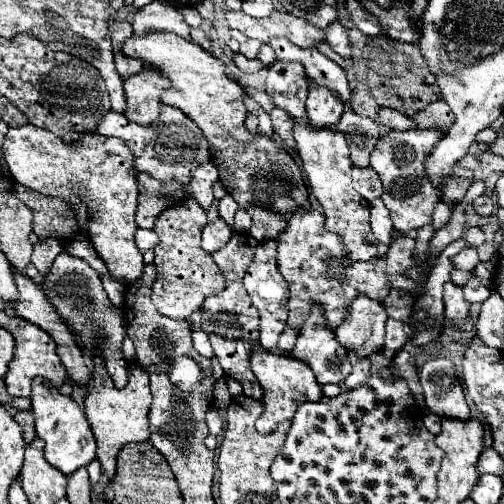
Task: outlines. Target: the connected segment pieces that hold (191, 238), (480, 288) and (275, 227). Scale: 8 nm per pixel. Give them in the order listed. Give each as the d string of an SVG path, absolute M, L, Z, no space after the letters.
M187 194L179 204L165 208L155 220L155 234L161 238L153 248L157 280L153 284L151 300L155 308L169 318L185 320L189 314L203 306L203 300L211 294L219 294L225 288L225 276L213 262L211 254L201 248L201 230L207 224L207 214L199 202Z
M475 276L463 286L463 296L467 302L483 302L489 294L489 288L483 286Z
M253 206L249 214L253 218L253 226L249 232L259 242L277 240L287 228L287 222L283 222L283 218L275 218L275 214L267 214L267 210L259 210L257 206Z

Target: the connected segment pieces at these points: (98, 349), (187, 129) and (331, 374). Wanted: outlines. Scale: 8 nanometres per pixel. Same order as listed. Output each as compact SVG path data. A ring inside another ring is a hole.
M59 254L51 264L49 272L43 276L43 292L47 300L53 304L61 320L75 334L77 344L91 356L101 356L109 376L113 378L117 388L125 388L127 384L127 364L123 360L121 342L125 336L125 316L119 308L115 308L103 288L103 280L95 268L91 268L83 258L71 254Z
M163 106L159 122L155 122L151 126L133 124L123 114L111 110L99 122L97 134L127 140L127 146L131 148L133 158L135 158L135 168L139 172L143 172L151 178L163 180L163 182L175 180L175 182L187 186L193 170L199 164L209 162L209 144L207 144L203 132L199 130L199 126L193 120L189 120L181 110L177 110L173 106Z
M315 306L307 322L303 324L291 356L305 362L315 372L319 384L343 384L345 376L351 372L347 352L341 350L335 334L323 328L323 310L319 310L319 306Z

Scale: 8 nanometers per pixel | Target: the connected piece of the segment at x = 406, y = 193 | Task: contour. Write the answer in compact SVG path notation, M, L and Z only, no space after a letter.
M439 126L427 130L415 128L405 132L391 130L387 136L379 138L375 150L371 152L371 168L381 176L385 186L385 194L381 196L381 200L389 208L393 226L399 232L409 232L413 228L423 228L431 224L433 208L437 206L437 202L441 202L441 190L433 186L427 178L425 160L443 136L445 134Z

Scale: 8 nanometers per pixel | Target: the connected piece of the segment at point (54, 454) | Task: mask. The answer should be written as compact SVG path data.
M33 378L31 408L35 416L35 432L45 442L45 460L59 468L63 474L73 474L81 466L87 466L95 458L95 438L83 408L71 398L63 396L47 378Z

